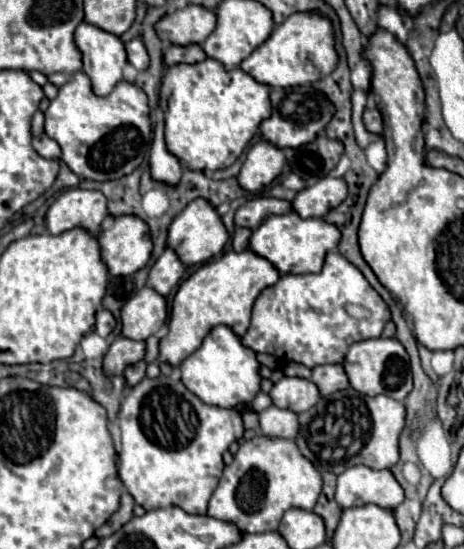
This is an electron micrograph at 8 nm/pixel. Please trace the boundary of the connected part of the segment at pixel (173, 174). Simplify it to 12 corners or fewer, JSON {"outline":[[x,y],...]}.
{"outline":[[163,122],[155,126],[151,174],[177,184],[179,158],[167,150]]}

